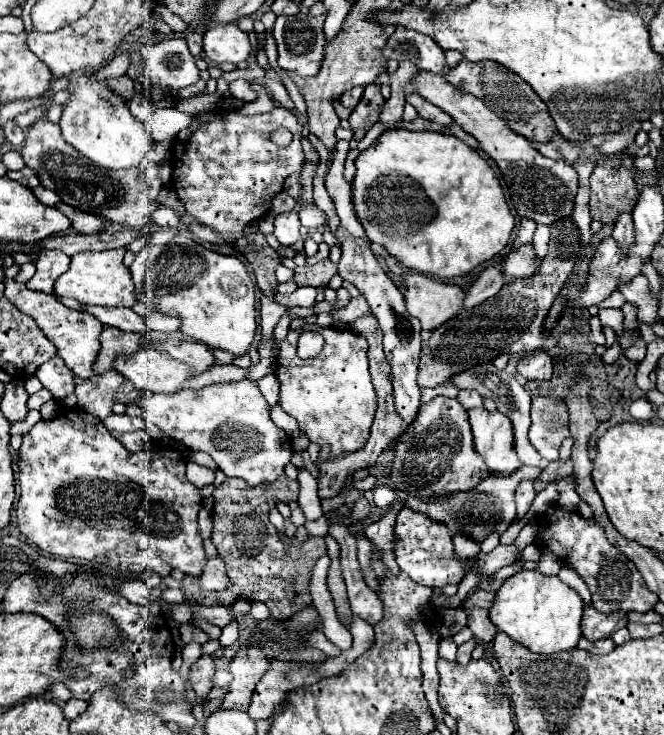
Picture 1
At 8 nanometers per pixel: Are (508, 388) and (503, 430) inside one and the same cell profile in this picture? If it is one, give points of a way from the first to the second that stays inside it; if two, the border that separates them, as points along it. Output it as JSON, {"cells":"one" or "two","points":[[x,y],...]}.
{"cells":"two","points":[[496,409],[505,414],[505,416],[508,416],[513,423],[515,448],[522,465]]}

